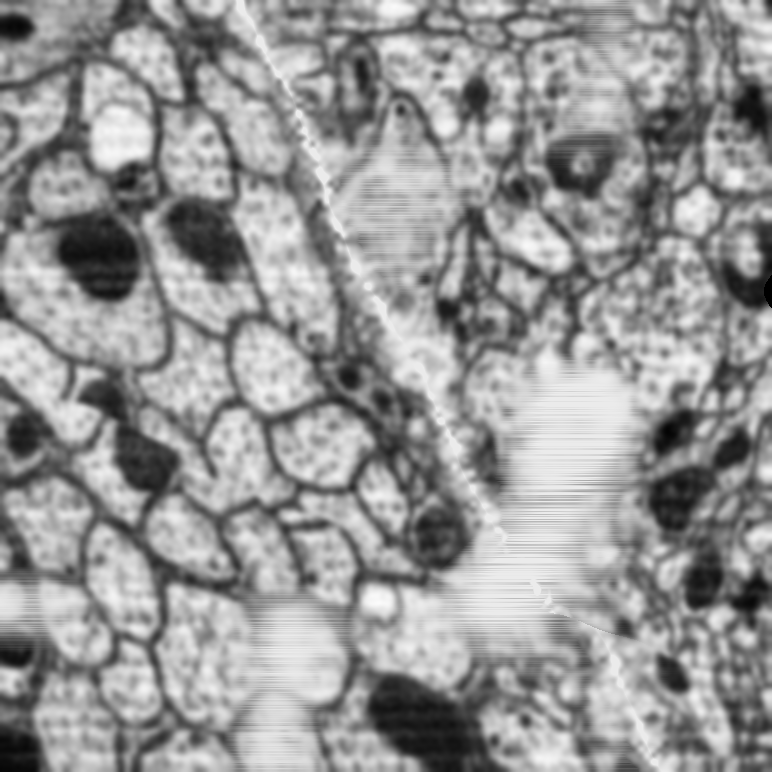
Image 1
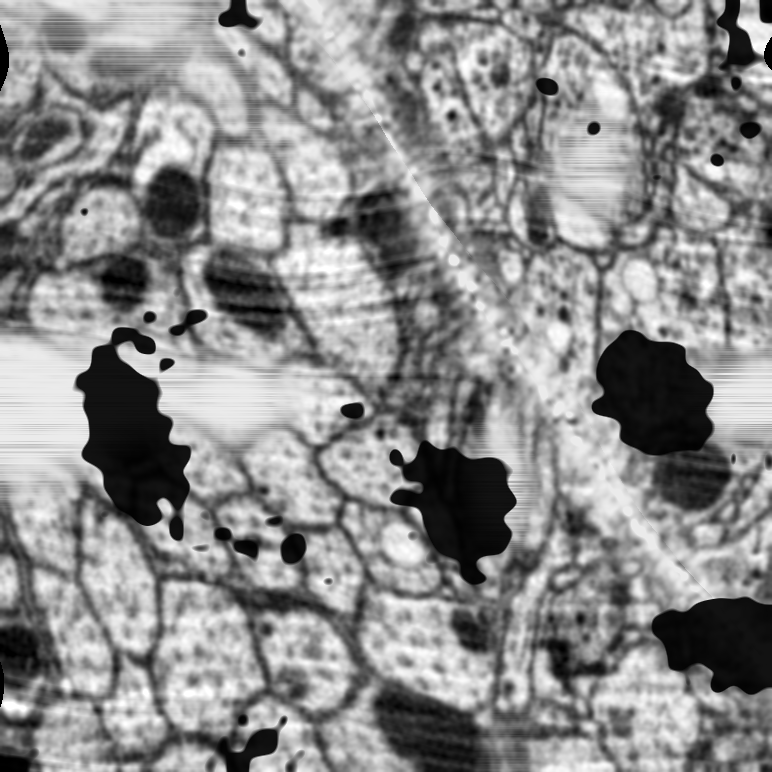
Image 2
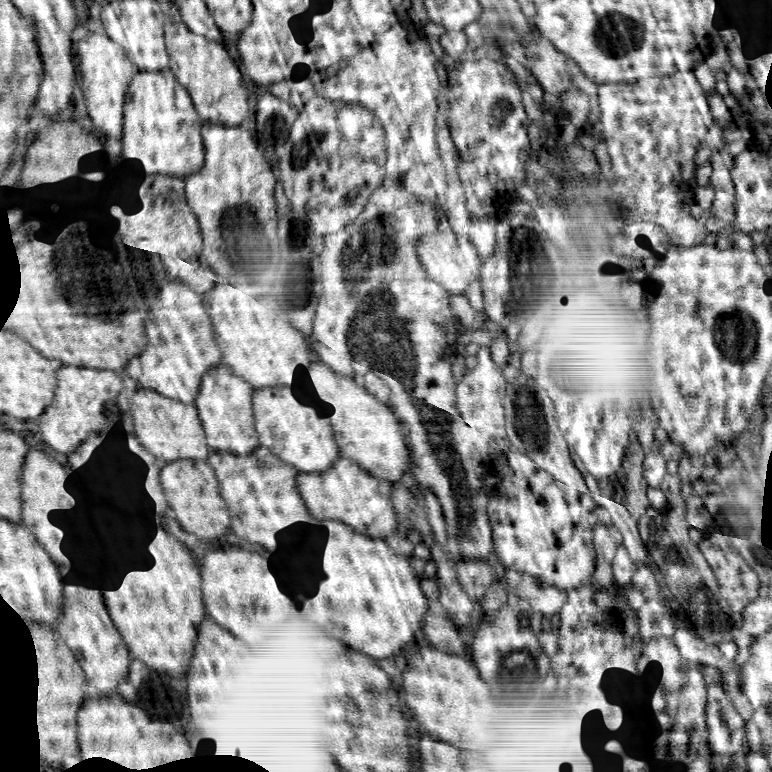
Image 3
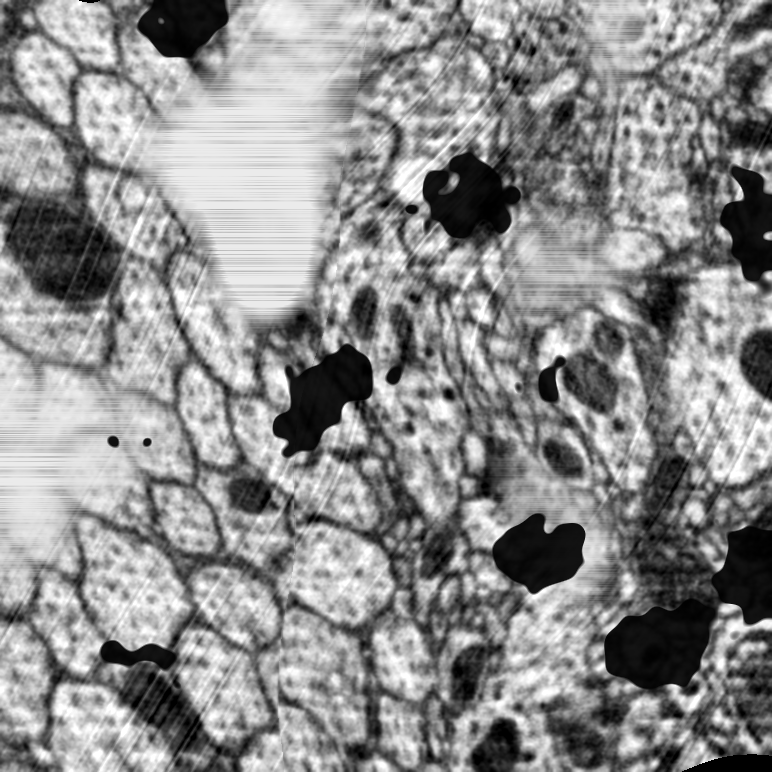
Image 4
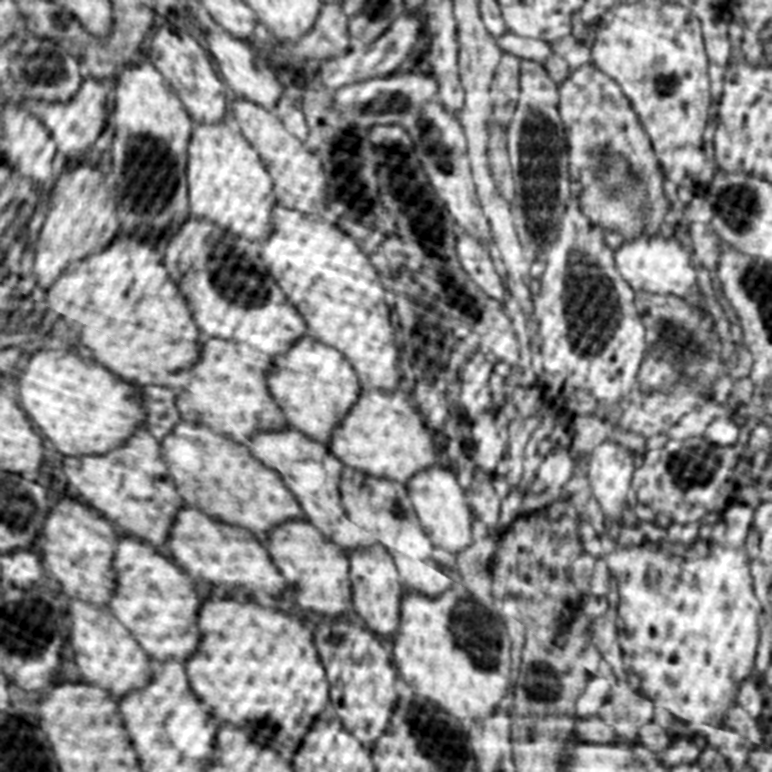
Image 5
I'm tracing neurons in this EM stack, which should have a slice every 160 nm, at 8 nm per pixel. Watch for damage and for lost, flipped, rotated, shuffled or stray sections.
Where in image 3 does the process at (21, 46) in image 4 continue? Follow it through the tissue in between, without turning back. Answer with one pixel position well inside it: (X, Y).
(107, 76)

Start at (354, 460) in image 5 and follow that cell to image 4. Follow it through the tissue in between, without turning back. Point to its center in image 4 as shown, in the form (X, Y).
(266, 438)

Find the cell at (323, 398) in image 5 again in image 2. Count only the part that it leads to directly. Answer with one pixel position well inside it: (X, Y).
(314, 402)

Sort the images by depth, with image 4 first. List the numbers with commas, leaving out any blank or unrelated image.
4, 3, 1, 2, 5

